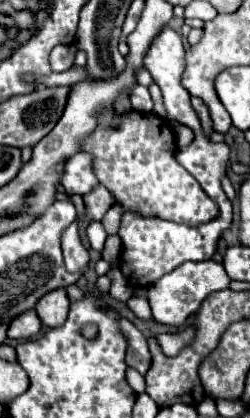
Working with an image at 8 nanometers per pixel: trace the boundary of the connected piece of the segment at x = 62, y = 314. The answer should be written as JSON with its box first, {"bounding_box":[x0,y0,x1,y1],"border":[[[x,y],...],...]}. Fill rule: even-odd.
{"bounding_box":[36,290,70,328],"border":[[[66,290],[50,292],[48,296],[40,298],[40,304],[36,304],[36,314],[48,328],[62,326],[68,318],[68,312],[70,312],[70,300],[66,296]]]}

